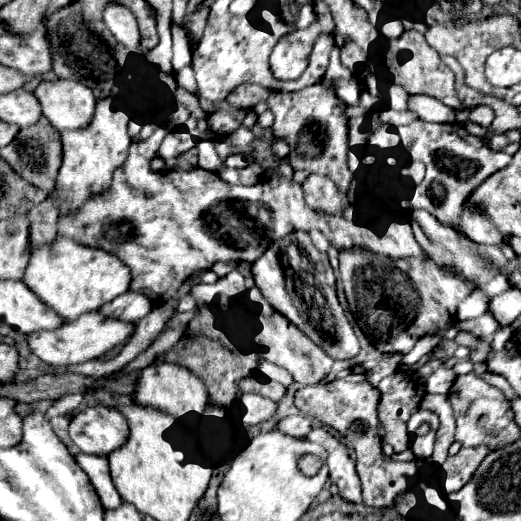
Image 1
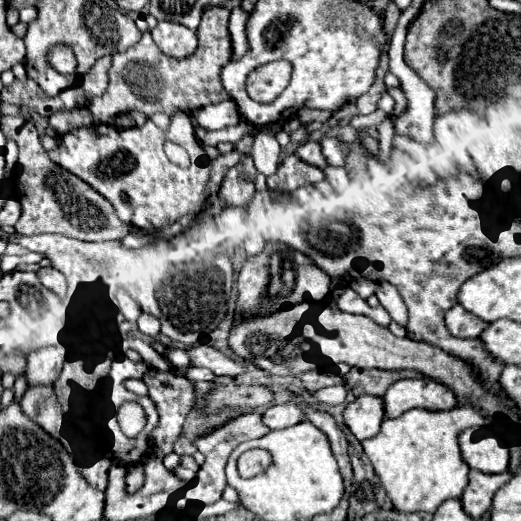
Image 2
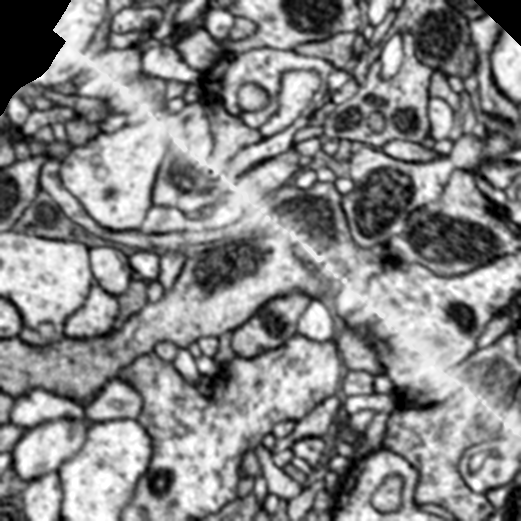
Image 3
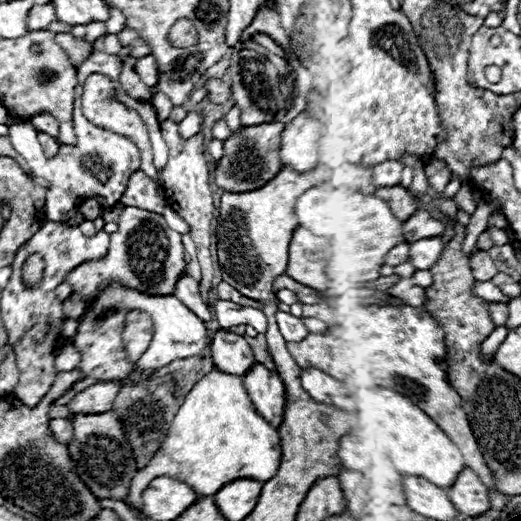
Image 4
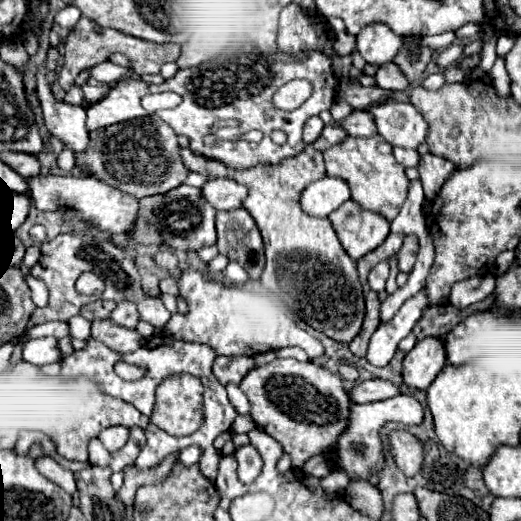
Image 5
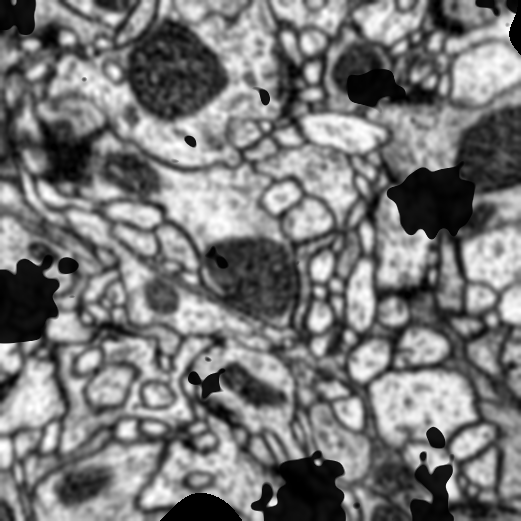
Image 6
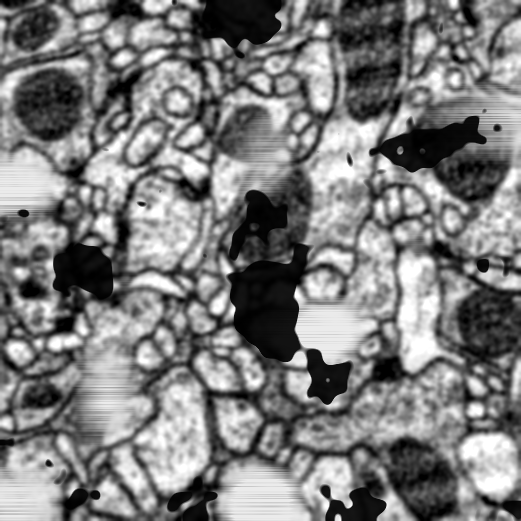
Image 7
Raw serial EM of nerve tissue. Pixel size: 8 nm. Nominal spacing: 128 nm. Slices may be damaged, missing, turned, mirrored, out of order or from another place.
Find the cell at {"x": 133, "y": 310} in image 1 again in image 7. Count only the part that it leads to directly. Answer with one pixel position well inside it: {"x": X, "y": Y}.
{"x": 253, "y": 375}

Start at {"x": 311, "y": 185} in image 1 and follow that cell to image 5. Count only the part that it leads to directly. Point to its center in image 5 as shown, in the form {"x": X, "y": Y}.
{"x": 226, "y": 194}

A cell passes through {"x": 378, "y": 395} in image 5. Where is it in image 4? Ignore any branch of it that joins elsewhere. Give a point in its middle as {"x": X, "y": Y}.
{"x": 187, "y": 288}

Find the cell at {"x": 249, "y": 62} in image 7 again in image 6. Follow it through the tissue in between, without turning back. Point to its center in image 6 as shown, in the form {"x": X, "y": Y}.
{"x": 68, "y": 302}

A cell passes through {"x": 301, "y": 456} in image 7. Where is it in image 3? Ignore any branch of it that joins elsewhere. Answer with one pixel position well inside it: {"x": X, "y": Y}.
{"x": 37, "y": 406}

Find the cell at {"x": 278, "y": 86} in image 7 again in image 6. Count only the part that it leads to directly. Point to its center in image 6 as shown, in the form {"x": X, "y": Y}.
{"x": 109, "y": 259}

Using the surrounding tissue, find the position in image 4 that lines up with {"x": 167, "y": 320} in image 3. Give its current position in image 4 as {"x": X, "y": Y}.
{"x": 269, "y": 322}

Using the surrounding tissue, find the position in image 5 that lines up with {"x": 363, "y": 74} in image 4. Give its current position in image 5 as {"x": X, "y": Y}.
{"x": 223, "y": 128}

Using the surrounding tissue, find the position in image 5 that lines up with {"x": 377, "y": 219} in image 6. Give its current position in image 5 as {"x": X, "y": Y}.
{"x": 437, "y": 218}

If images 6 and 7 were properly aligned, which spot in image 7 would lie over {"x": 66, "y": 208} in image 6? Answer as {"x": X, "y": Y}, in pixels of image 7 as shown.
{"x": 325, "y": 34}

